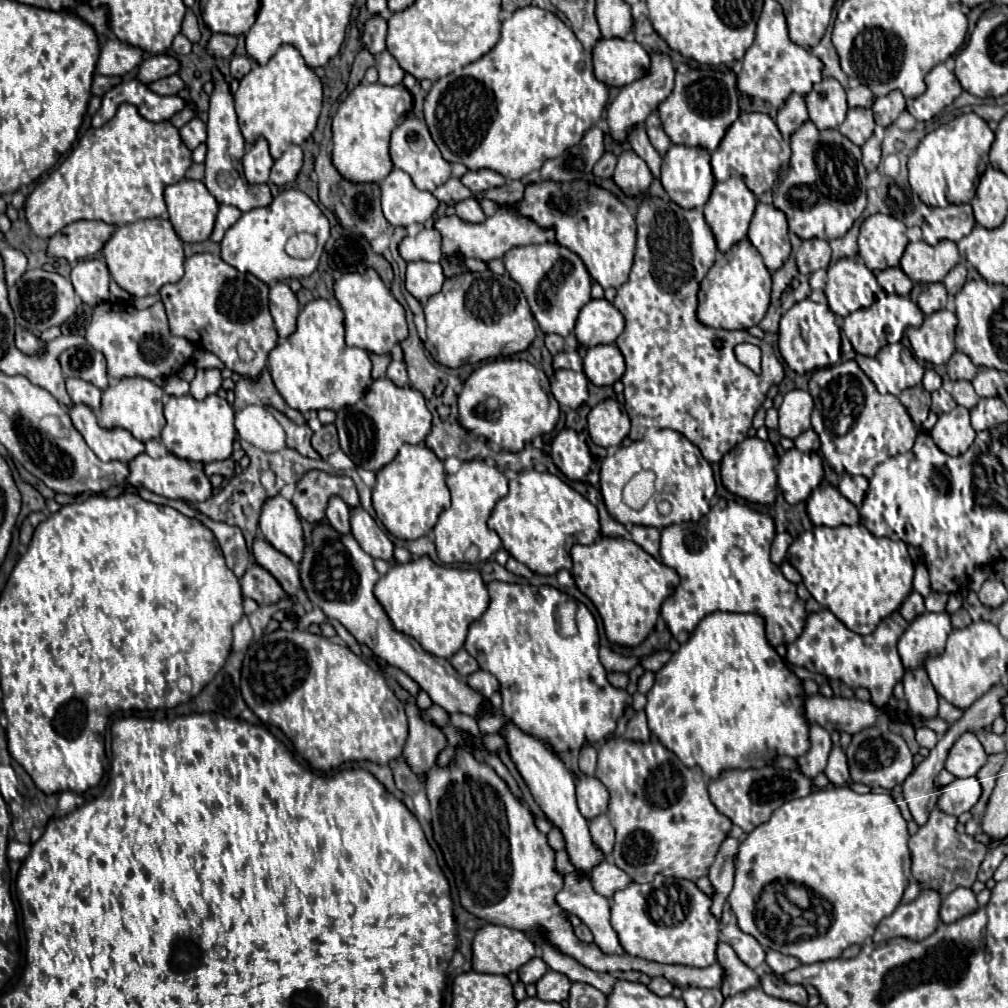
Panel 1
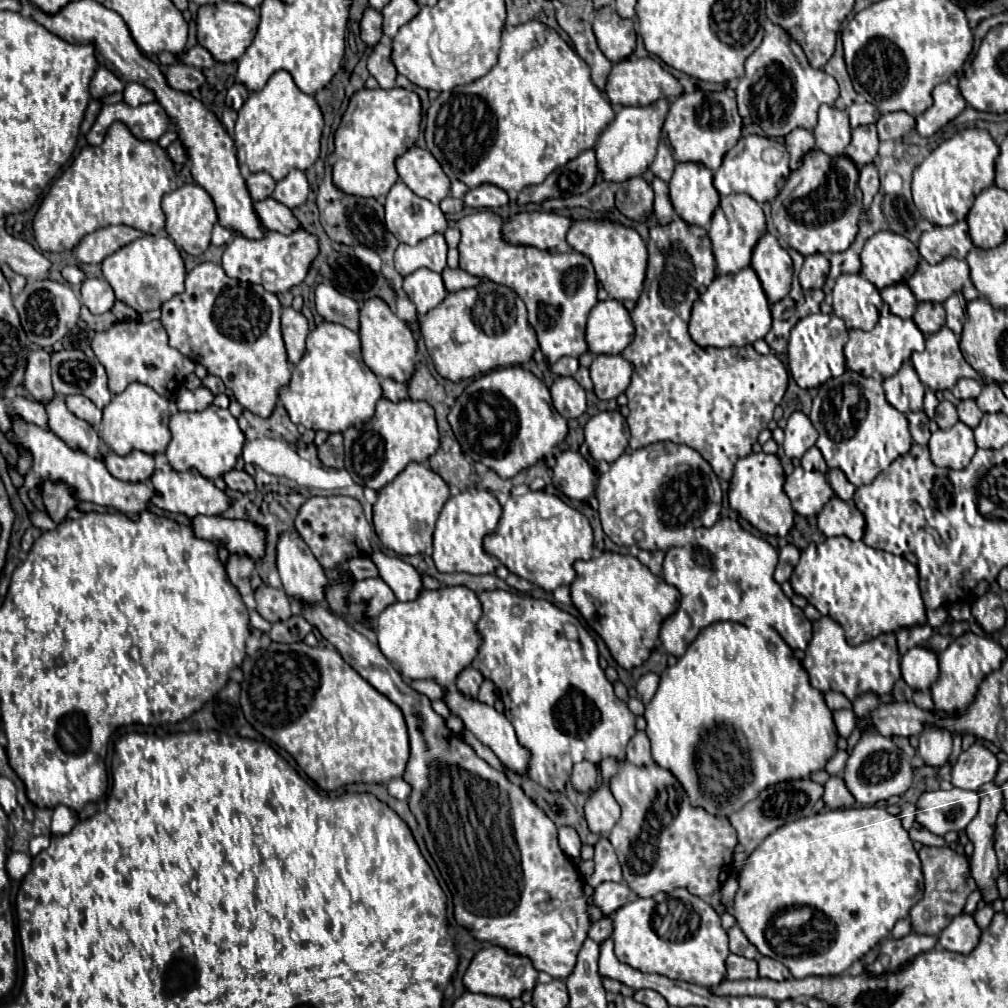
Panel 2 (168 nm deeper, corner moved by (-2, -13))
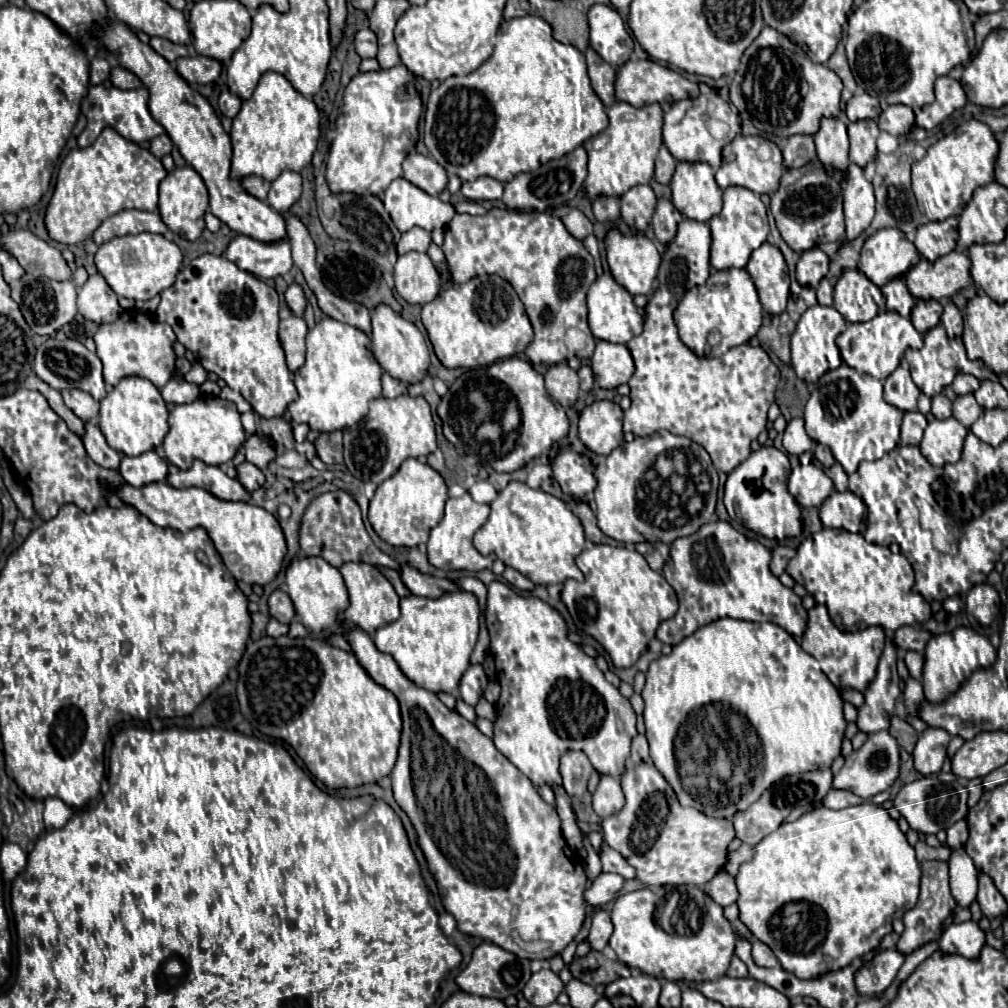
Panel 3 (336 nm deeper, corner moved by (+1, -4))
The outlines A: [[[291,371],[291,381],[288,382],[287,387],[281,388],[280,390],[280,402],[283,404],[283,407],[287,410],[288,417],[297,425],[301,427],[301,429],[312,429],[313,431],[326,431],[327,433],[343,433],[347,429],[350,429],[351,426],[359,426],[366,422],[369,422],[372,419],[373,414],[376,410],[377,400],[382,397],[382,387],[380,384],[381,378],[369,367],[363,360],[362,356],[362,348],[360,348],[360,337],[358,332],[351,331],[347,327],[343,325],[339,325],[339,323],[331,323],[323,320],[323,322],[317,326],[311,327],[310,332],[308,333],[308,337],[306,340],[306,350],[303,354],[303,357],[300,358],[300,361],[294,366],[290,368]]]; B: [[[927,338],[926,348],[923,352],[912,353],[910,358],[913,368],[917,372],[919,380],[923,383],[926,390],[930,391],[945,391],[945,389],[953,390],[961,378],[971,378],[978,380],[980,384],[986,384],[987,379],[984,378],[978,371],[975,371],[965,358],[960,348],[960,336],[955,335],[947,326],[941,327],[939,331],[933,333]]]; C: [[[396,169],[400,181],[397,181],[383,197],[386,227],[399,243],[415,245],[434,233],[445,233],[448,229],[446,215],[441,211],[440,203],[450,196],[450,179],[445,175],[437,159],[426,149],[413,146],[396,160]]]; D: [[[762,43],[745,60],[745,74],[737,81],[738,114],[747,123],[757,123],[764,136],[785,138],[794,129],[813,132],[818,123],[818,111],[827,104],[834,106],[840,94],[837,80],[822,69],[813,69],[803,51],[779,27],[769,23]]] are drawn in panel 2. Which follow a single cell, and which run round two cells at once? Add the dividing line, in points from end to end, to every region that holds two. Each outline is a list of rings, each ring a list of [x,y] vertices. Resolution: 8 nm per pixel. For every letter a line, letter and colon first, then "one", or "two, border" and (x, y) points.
A: one
B: one
C: two, border (400, 180), (420, 196), (427, 198), (435, 204), (439, 204)
D: one

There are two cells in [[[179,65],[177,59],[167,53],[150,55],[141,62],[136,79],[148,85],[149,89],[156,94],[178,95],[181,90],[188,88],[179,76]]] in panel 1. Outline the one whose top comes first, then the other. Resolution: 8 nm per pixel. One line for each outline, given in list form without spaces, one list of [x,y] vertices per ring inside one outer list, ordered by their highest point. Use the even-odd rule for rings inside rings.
[[[150,55],[146,60],[144,59],[137,70],[136,79],[142,84],[148,85],[162,80],[167,76],[172,76],[178,73],[180,63],[171,55]]]
[[[179,73],[162,78],[162,80],[157,80],[153,84],[148,84],[148,87],[159,95],[178,95],[181,90],[188,88],[187,84],[181,80]]]

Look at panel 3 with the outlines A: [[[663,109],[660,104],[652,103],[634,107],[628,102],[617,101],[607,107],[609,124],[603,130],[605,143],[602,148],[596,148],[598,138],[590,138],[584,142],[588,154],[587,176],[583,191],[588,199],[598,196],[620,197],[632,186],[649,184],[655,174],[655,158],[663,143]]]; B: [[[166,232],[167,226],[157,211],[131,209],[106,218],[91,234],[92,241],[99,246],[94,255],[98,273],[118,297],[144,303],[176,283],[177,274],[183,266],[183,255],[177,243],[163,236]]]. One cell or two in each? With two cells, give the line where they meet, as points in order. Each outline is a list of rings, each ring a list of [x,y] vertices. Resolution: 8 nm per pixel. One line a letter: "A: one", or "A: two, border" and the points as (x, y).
A: one
B: two, border (162, 235), (150, 231), (126, 233), (112, 237), (99, 246)

